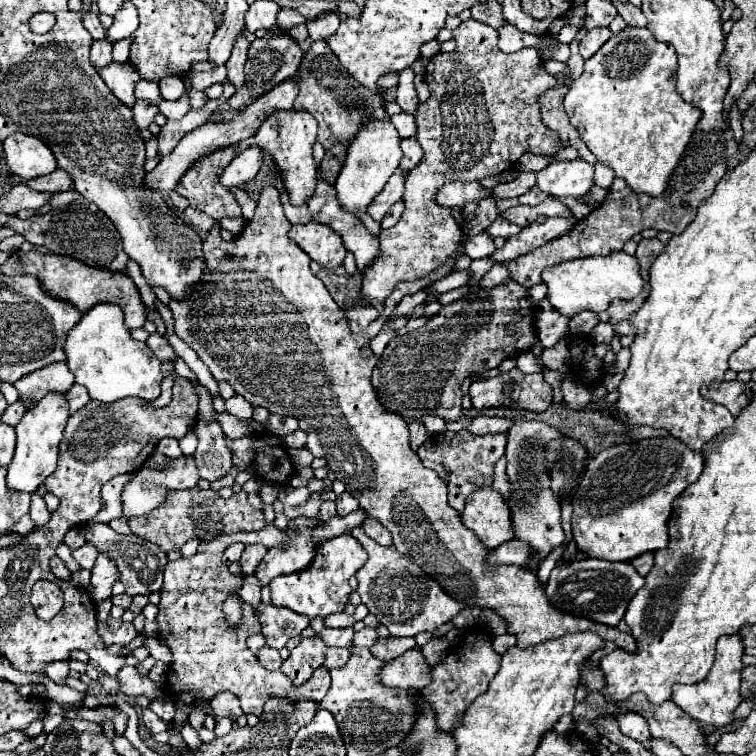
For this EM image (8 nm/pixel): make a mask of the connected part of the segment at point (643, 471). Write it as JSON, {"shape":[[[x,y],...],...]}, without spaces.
{"shape":[[[644,438],[610,446],[596,454],[584,472],[584,478],[572,500],[572,534],[580,550],[588,550],[592,558],[610,562],[628,562],[644,552],[662,550],[668,546],[668,520],[672,516],[672,502],[684,492],[686,486],[698,480],[704,468],[702,452],[690,450],[680,438]]]}

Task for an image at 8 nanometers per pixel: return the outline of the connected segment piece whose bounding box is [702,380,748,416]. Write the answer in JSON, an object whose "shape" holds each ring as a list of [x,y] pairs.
{"shape":[[[734,380],[734,382],[722,382],[720,388],[716,388],[716,390],[702,388],[702,396],[726,406],[734,416],[738,416],[740,410],[748,406],[748,398],[746,398],[744,390],[746,390],[746,384]]]}

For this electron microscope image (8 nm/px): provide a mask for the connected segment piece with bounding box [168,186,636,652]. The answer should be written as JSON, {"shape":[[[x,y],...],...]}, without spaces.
{"shape":[[[266,186],[260,190],[254,218],[246,224],[242,234],[234,238],[234,242],[220,242],[220,236],[210,230],[202,242],[206,270],[200,282],[188,292],[186,298],[170,298],[168,304],[176,336],[198,354],[216,380],[226,380],[234,392],[244,396],[252,406],[264,406],[272,414],[296,418],[299,429],[308,434],[306,448],[314,456],[328,462],[328,468],[336,474],[336,478],[346,482],[350,494],[356,498],[364,496],[360,508],[392,534],[394,548],[400,554],[410,556],[412,562],[416,562],[430,578],[440,582],[444,592],[460,604],[498,612],[506,622],[506,632],[518,638],[520,648],[554,640],[568,632],[592,630],[602,640],[612,640],[618,648],[636,652],[632,634],[554,608],[536,572],[524,570],[522,566],[492,566],[486,562],[492,550],[486,548],[476,534],[462,524],[460,514],[448,506],[444,480],[434,470],[424,468],[418,454],[410,448],[410,432],[402,416],[386,410],[378,402],[378,394],[370,382],[376,358],[362,356],[362,348],[366,348],[368,342],[380,332],[386,318],[378,316],[368,330],[352,334],[342,308],[332,300],[322,280],[310,272],[310,258],[288,238],[290,226],[292,224],[284,216],[280,204],[280,192]]]}

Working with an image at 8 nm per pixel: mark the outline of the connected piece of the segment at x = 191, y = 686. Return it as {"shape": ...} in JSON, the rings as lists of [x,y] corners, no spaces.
{"shape":[[[266,524],[257,532],[234,532],[218,536],[214,540],[200,542],[198,552],[192,558],[180,558],[166,564],[164,586],[160,590],[162,600],[158,604],[158,636],[174,654],[174,662],[168,670],[166,680],[168,694],[178,696],[180,692],[200,692],[206,696],[206,700],[212,700],[214,694],[228,690],[240,698],[244,714],[254,716],[262,716],[264,704],[270,698],[288,698],[292,702],[312,700],[318,704],[330,688],[330,674],[328,670],[324,670],[324,666],[322,670],[316,670],[316,674],[312,674],[312,678],[304,686],[292,690],[292,684],[288,682],[288,678],[284,678],[282,672],[270,672],[258,666],[256,656],[246,646],[246,638],[260,632],[256,611],[252,607],[243,607],[241,624],[230,626],[226,622],[222,604],[226,596],[236,594],[243,584],[242,577],[232,575],[228,566],[222,564],[222,552],[234,542],[253,542],[270,549],[284,542],[284,530],[278,530],[274,524]]]}

